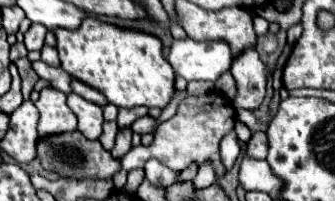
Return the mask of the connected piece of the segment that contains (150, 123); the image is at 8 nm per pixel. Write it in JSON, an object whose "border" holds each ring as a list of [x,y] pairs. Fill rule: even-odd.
{"border":[[[144,116],[144,118],[140,118],[138,122],[134,122],[132,124],[132,132],[136,132],[136,134],[148,134],[148,132],[152,132],[152,128],[154,128],[154,118],[150,118],[150,116]]]}

